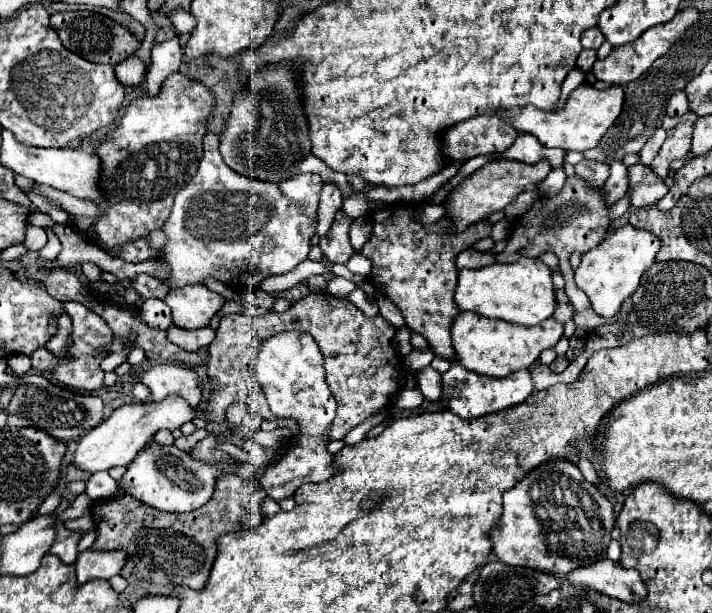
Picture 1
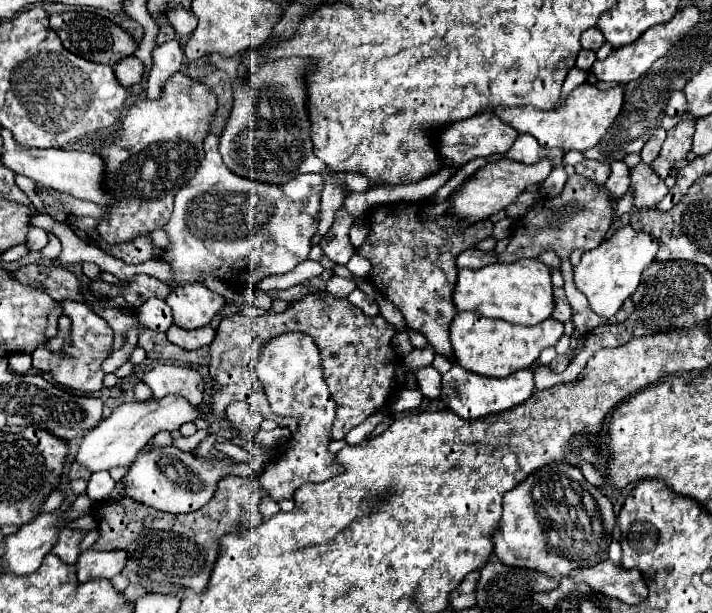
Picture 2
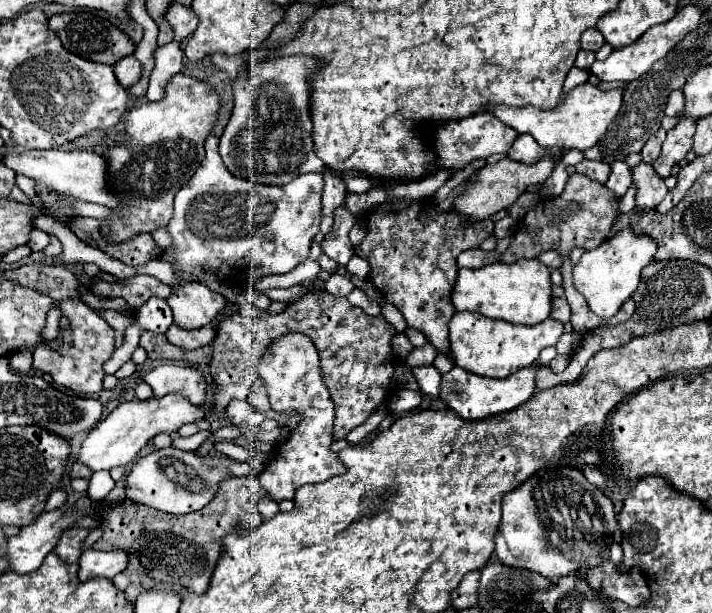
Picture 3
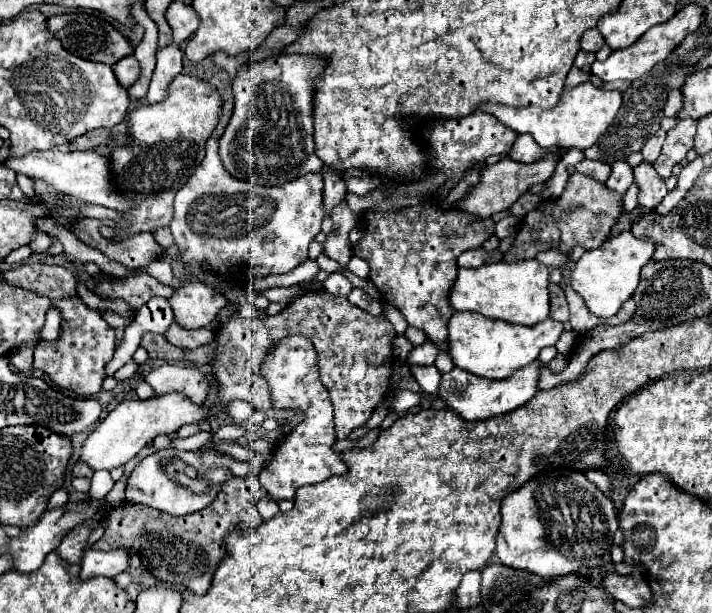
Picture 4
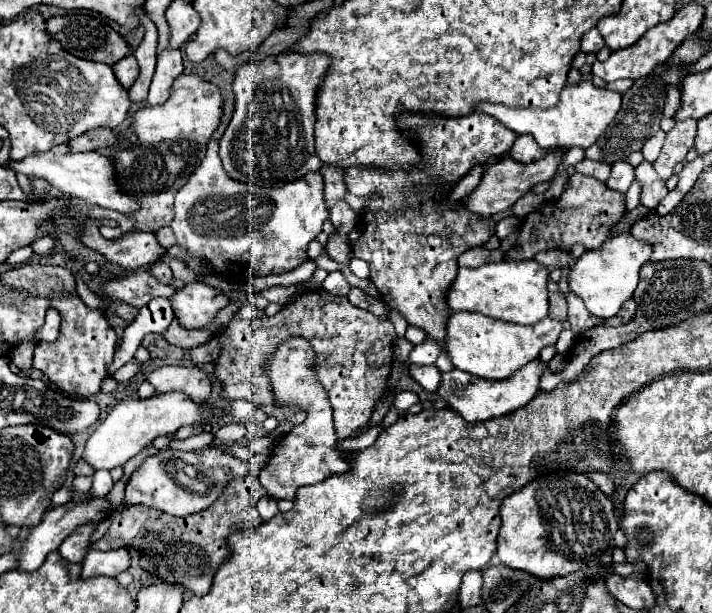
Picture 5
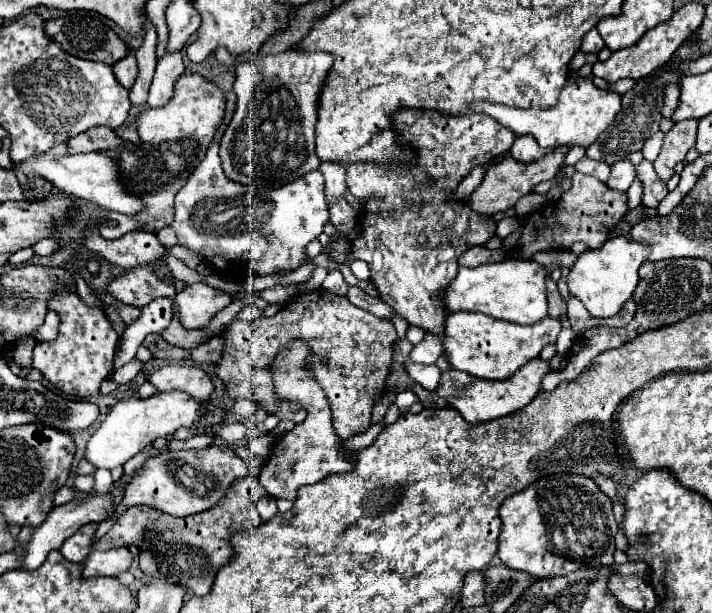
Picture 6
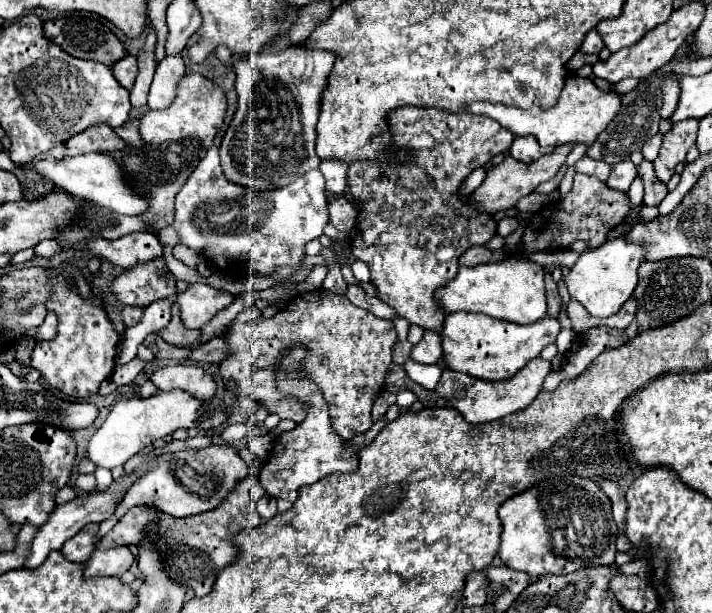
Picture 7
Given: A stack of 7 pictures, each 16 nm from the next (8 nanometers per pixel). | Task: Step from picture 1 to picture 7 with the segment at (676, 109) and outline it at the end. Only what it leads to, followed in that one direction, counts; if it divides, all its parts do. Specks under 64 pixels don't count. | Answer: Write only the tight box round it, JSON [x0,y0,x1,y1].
[660,78,680,118]

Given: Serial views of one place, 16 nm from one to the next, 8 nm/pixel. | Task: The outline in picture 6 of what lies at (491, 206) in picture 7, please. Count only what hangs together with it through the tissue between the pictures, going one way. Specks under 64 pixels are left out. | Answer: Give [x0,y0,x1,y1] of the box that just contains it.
[470,146,570,216]

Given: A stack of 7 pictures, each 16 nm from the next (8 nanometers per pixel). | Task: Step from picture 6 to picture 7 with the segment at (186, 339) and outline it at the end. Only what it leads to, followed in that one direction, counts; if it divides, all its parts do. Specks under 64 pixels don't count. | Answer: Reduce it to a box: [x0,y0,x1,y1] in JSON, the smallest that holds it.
[158,308,200,346]

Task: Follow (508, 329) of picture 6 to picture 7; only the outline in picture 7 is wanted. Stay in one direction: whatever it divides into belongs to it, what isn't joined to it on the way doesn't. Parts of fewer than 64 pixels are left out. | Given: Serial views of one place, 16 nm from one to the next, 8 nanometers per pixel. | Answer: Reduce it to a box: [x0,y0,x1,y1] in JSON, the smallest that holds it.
[442,312,560,380]

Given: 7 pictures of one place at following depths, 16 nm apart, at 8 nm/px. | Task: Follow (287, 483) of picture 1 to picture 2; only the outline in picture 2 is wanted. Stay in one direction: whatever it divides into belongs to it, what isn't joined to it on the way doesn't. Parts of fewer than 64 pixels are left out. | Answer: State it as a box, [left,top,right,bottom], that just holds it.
[258,332,344,502]

